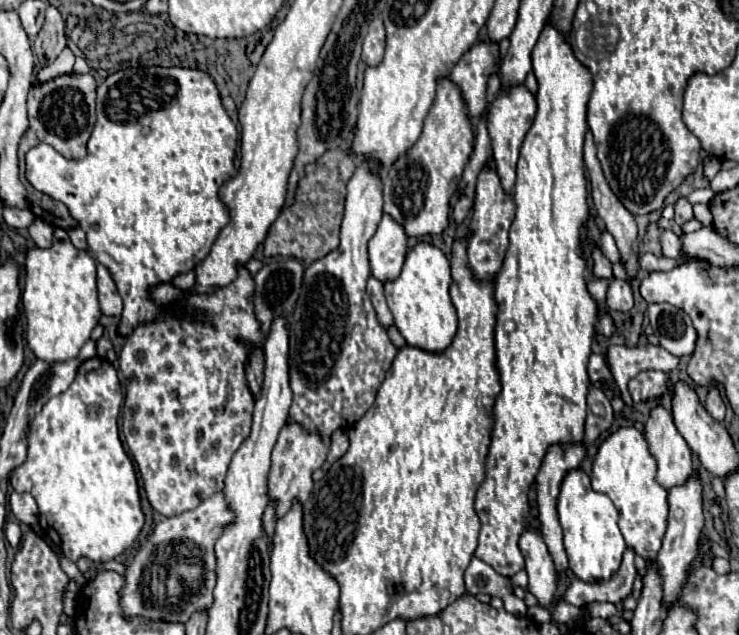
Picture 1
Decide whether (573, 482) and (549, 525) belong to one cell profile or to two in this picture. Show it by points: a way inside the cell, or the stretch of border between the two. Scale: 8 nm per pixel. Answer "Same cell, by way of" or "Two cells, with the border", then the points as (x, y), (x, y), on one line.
Two cells, with the border (568, 572), (569, 562), (563, 541), (563, 528), (560, 524), (557, 509), (558, 496), (560, 495), (564, 476), (568, 472), (577, 470), (580, 467)

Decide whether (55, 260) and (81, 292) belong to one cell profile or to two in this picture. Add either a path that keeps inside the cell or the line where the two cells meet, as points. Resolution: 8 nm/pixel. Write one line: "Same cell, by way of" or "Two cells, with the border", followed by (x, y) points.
Same cell, by way of (64, 279)

